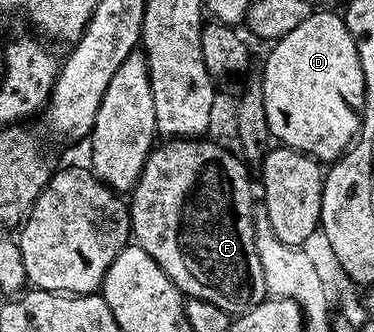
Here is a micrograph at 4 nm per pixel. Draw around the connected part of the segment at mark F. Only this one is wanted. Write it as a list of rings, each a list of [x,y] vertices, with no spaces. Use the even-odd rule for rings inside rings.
[[[174,138],[154,145],[149,155],[145,158],[143,172],[139,176],[136,186],[131,191],[131,197],[133,199],[130,197],[127,202],[129,224],[136,245],[142,246],[147,252],[147,256],[151,256],[151,260],[155,260],[155,264],[159,264],[159,268],[163,268],[163,272],[181,289],[182,294],[189,298],[207,300],[211,304],[215,304],[215,308],[223,308],[229,315],[236,316],[245,313],[245,311],[251,308],[255,308],[259,303],[264,302],[267,297],[265,285],[263,284],[263,268],[259,264],[259,252],[255,248],[255,232],[253,231],[253,207],[255,205],[255,199],[253,199],[253,190],[249,187],[251,174],[236,153],[233,153],[234,155],[228,154],[223,147],[216,146],[213,142],[201,141],[205,140],[198,140],[197,138]]]

